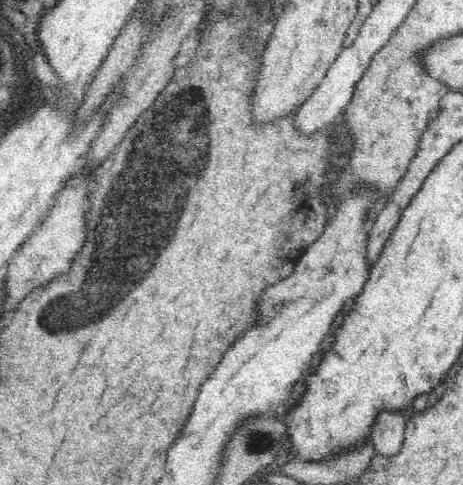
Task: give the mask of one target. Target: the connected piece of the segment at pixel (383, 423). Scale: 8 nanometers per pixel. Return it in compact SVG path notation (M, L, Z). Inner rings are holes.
M382 410L376 416L371 434L375 454L392 457L402 450L406 417L406 414L397 410Z

